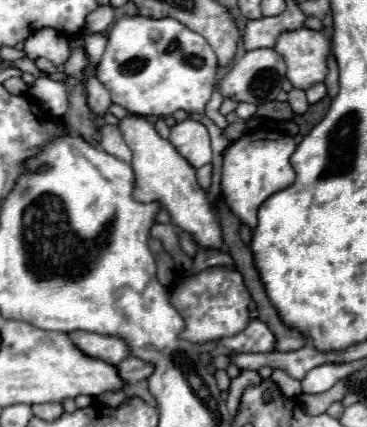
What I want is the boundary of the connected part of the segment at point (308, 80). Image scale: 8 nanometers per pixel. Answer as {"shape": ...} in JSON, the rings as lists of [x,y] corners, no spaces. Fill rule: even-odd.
{"shape":[[[297,29],[297,31],[289,31],[283,33],[275,45],[275,51],[279,55],[283,55],[285,63],[287,63],[287,79],[291,81],[293,87],[297,89],[309,89],[315,83],[323,83],[327,77],[327,57],[331,55],[331,41],[321,33],[321,31],[313,31],[313,29]]]}

